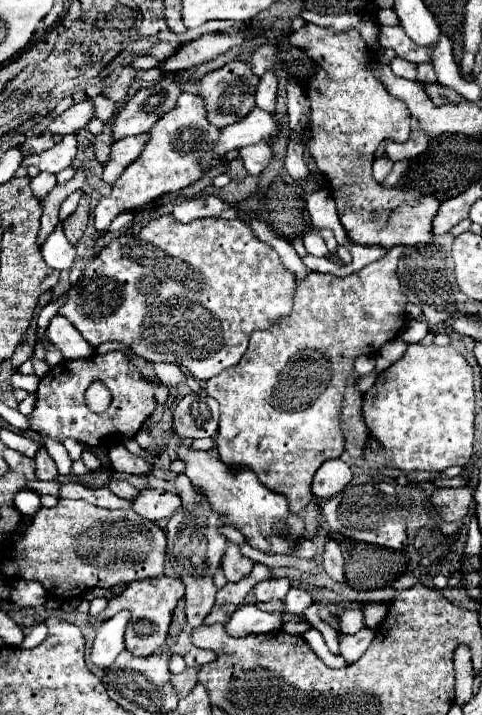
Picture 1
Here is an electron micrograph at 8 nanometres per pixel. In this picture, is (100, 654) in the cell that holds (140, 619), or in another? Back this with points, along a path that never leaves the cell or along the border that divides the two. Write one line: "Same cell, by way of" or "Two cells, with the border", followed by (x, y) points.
Two cells, with the border (96, 627), (101, 622), (112, 618), (117, 612), (126, 609), (130, 610), (132, 614), (125, 632), (125, 649)

